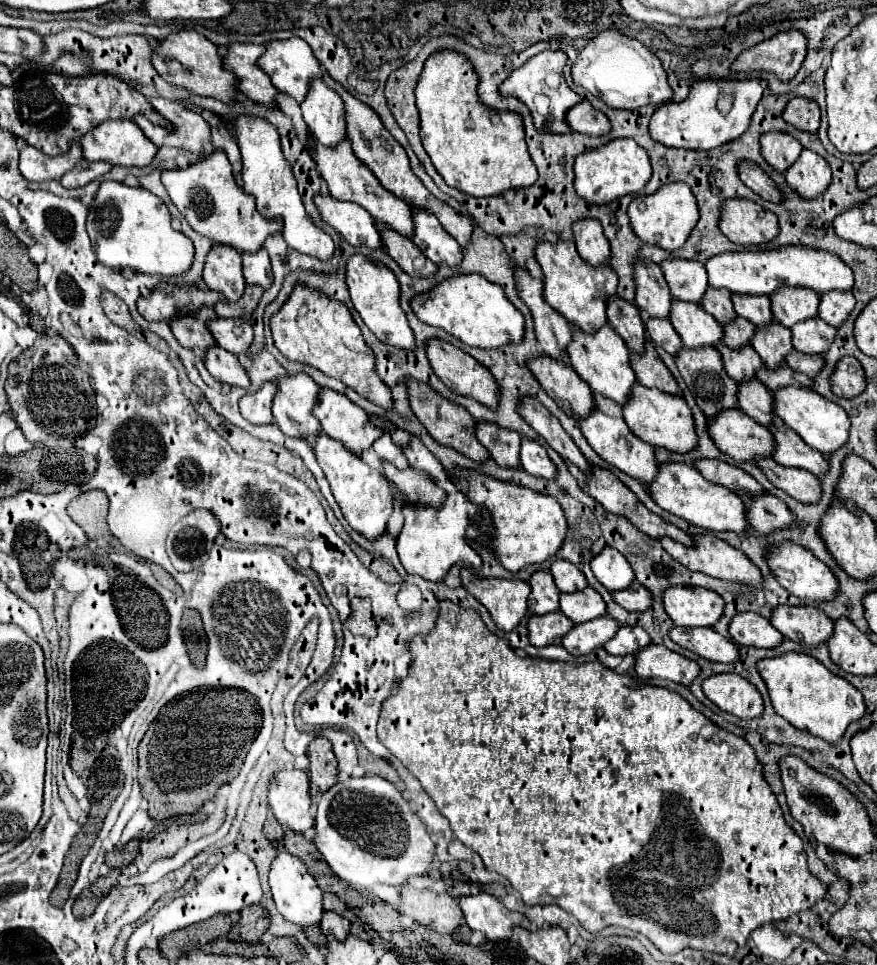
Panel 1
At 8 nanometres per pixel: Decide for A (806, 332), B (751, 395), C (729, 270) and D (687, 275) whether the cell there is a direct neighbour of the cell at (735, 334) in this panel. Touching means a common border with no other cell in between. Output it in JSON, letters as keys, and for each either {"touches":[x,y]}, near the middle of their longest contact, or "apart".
{"A":"apart","B":"apart","C":"apart","D":"apart"}

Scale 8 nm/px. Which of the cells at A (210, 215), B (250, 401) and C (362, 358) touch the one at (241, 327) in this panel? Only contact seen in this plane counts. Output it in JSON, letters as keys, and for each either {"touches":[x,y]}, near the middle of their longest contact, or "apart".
{"A":"apart","B":"apart","C":"apart"}

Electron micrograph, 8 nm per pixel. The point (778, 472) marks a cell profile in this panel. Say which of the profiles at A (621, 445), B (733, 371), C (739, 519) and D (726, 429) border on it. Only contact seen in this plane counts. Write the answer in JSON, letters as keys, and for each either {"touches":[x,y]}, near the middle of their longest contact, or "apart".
{"A":"apart","B":"apart","C":"apart","D":{"touches":[761,457]}}

